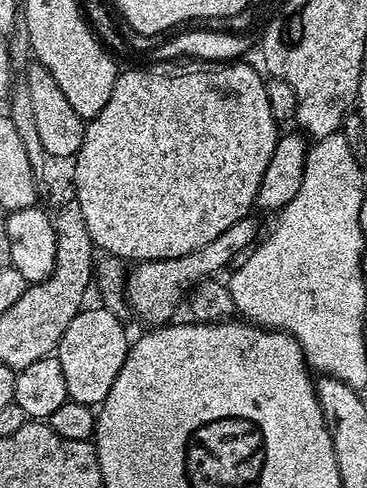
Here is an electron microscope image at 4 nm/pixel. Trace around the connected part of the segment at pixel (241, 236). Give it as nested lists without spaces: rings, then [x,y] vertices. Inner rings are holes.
[[[249,214],[243,216],[234,226],[229,226],[227,230],[222,230],[218,238],[206,242],[206,246],[198,246],[185,256],[178,258],[166,258],[165,260],[145,260],[137,263],[136,268],[127,273],[126,276],[126,302],[133,308],[142,319],[148,323],[148,326],[164,326],[173,319],[176,307],[180,304],[180,299],[184,296],[186,288],[191,289],[199,285],[201,280],[207,280],[223,273],[230,258],[239,250],[256,244],[256,220],[255,215]]]

